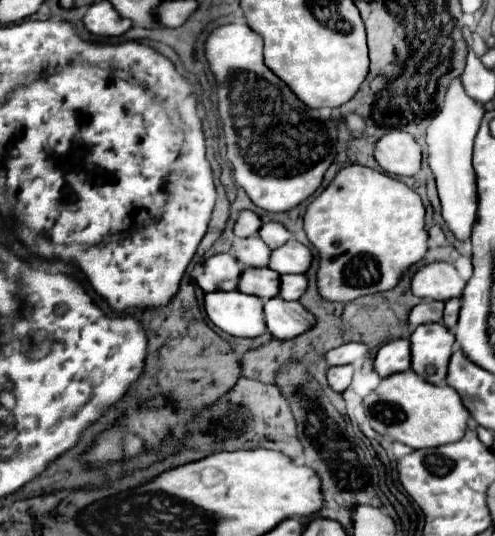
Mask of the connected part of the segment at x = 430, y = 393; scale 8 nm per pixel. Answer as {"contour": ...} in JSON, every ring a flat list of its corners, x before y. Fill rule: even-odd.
{"contour":[[412,370,384,378,380,386,364,398,364,406,370,426,378,434,390,436,416,450,458,442,464,436,470,418,470,412,464,408,454,388,434,386]]}

